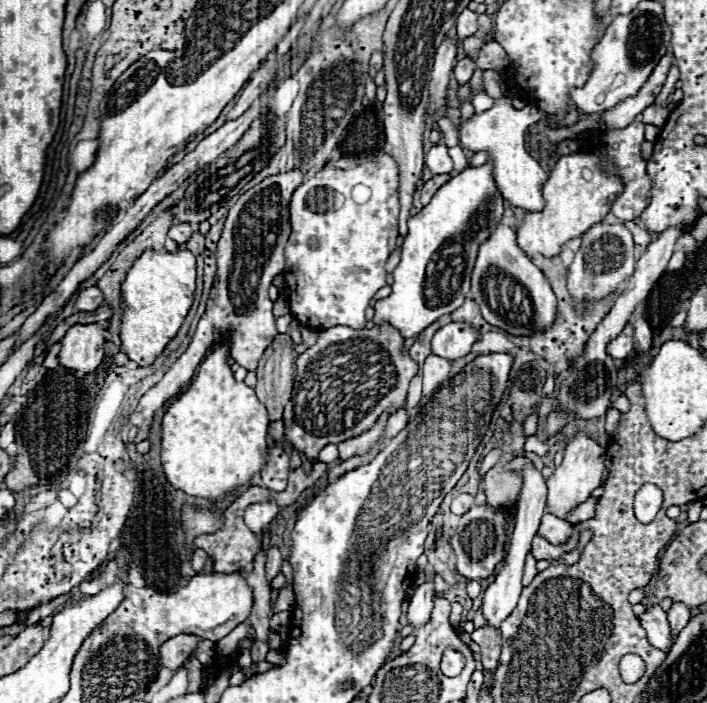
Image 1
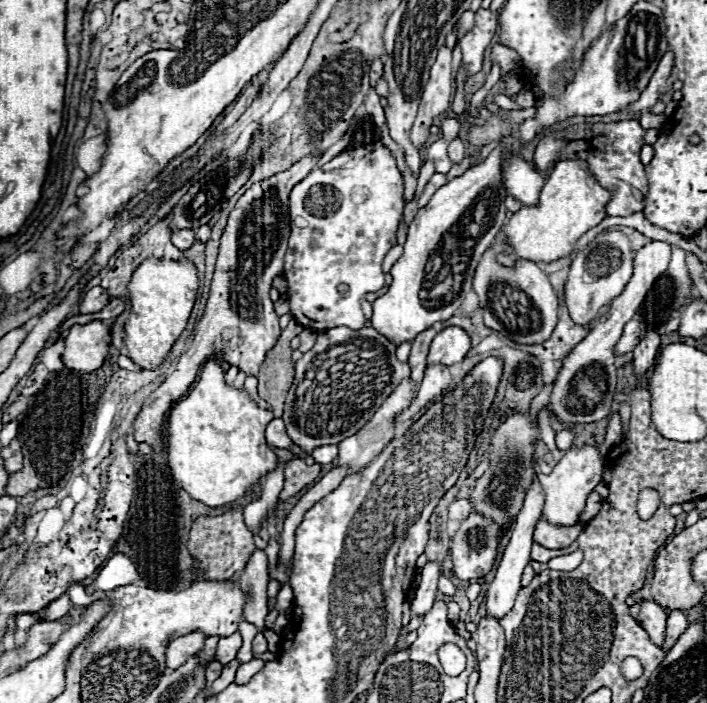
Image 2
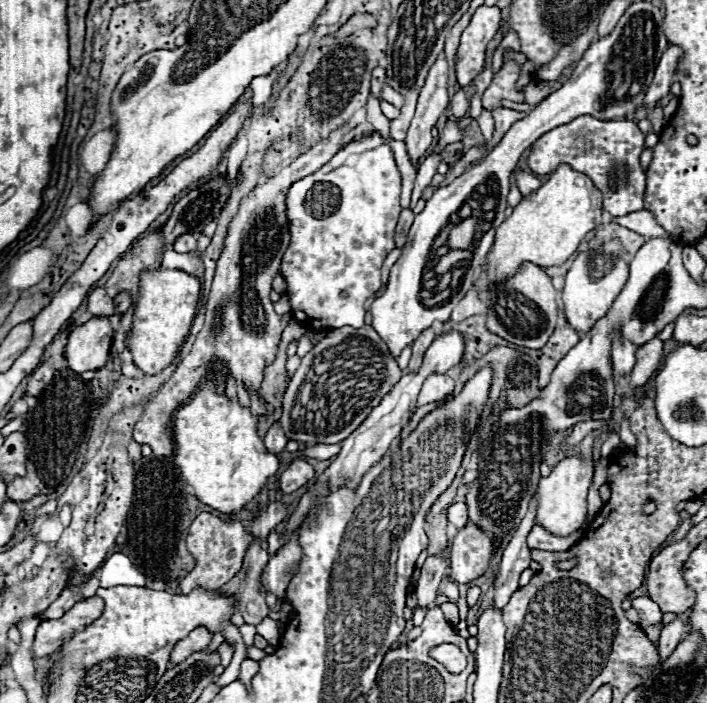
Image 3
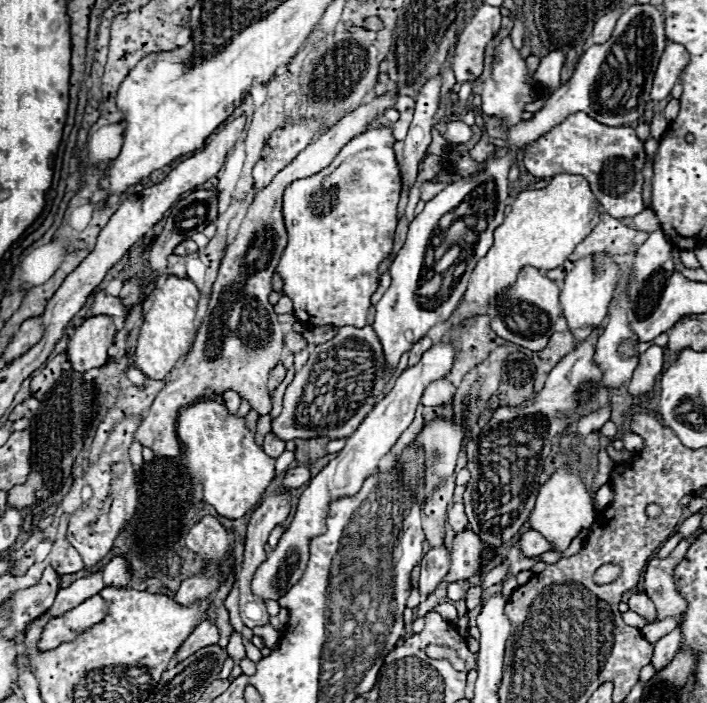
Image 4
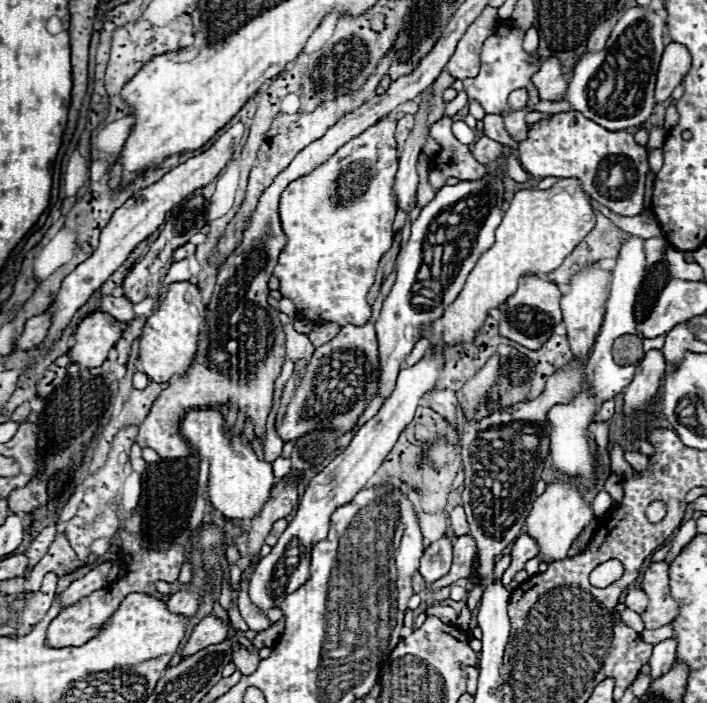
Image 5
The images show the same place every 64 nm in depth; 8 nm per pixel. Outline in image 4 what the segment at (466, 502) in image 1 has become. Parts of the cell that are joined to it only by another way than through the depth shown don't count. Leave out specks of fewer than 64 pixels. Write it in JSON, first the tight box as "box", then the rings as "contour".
{"box":[448,502,468,532],"contour":[[[460,502],[452,504],[452,508],[448,510],[448,522],[456,532],[464,532],[466,530],[468,520],[466,520],[466,514],[464,514],[464,504],[460,504]]]}

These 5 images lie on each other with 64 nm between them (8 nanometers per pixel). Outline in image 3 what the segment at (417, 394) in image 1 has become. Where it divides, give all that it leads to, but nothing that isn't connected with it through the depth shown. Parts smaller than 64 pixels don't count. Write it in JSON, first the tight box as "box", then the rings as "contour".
{"box":[408,328,436,372],"contour":[[[428,328],[428,330],[424,330],[424,332],[414,340],[414,344],[412,344],[412,358],[410,358],[410,364],[408,364],[408,370],[410,370],[410,372],[418,372],[418,370],[420,370],[422,360],[424,360],[424,354],[426,354],[426,350],[428,350],[428,346],[432,344],[434,338],[436,338],[434,330]]]}

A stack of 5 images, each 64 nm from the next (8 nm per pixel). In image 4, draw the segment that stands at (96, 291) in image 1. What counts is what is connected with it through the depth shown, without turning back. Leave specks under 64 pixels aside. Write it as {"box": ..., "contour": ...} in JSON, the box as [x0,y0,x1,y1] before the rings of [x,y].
{"box":[92,290,128,316],"contour":[[[98,290],[94,294],[94,302],[92,302],[92,314],[104,314],[104,316],[126,316],[128,308],[122,306],[122,302],[114,296],[108,296],[104,290]]]}

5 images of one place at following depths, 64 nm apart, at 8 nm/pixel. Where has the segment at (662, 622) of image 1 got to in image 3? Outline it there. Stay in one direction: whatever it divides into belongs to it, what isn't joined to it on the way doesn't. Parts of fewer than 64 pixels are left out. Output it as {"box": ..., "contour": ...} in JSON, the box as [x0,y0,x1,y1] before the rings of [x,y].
{"box":[632,596,662,628],"contour":[[[642,596],[642,598],[634,598],[632,600],[632,606],[638,610],[640,614],[640,626],[642,628],[648,628],[648,626],[654,626],[654,624],[660,624],[662,622],[662,610],[658,608],[658,604],[654,604],[648,596]]]}

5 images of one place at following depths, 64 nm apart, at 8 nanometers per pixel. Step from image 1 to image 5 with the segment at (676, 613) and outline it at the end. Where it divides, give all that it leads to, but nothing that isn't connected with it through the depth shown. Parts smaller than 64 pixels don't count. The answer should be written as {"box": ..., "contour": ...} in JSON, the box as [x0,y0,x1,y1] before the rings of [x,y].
{"box":[650,638,676,678],"contour":[[[666,638],[666,640],[658,642],[654,646],[654,652],[652,652],[652,658],[650,658],[652,678],[658,678],[664,672],[668,672],[674,662],[676,662],[676,640],[674,638]]]}

